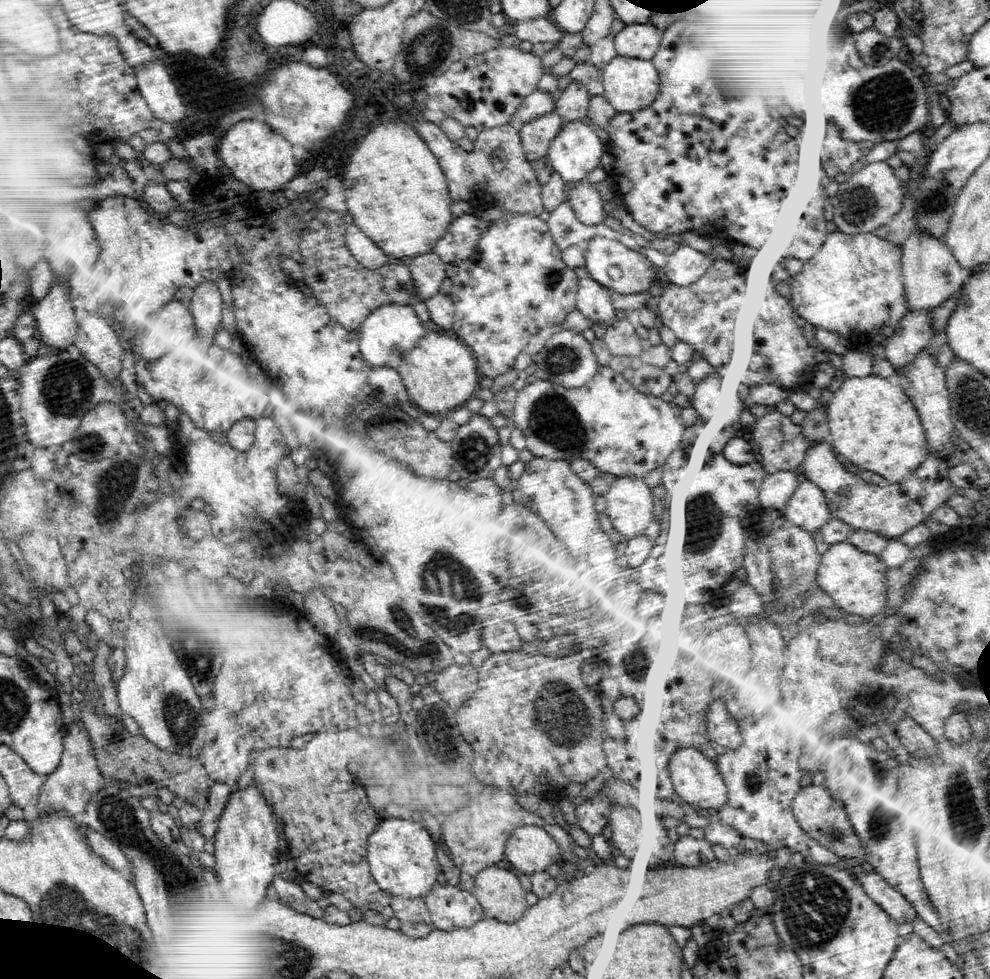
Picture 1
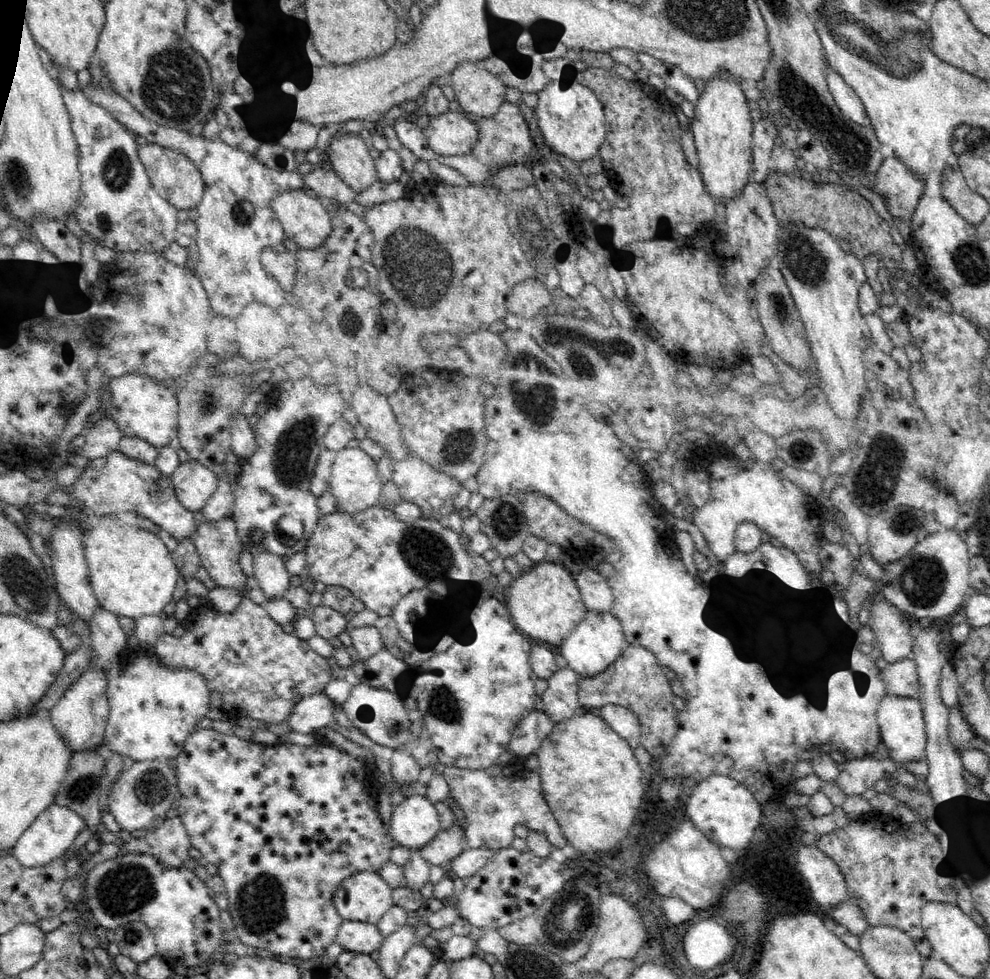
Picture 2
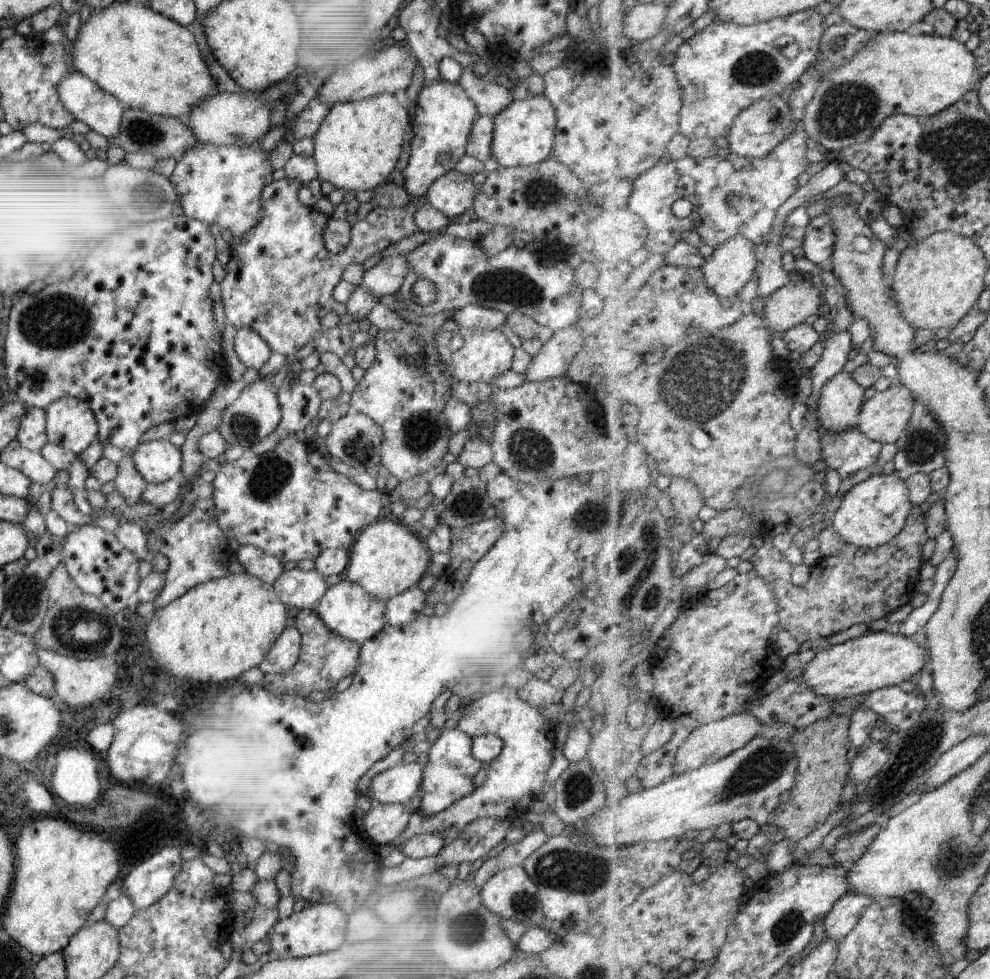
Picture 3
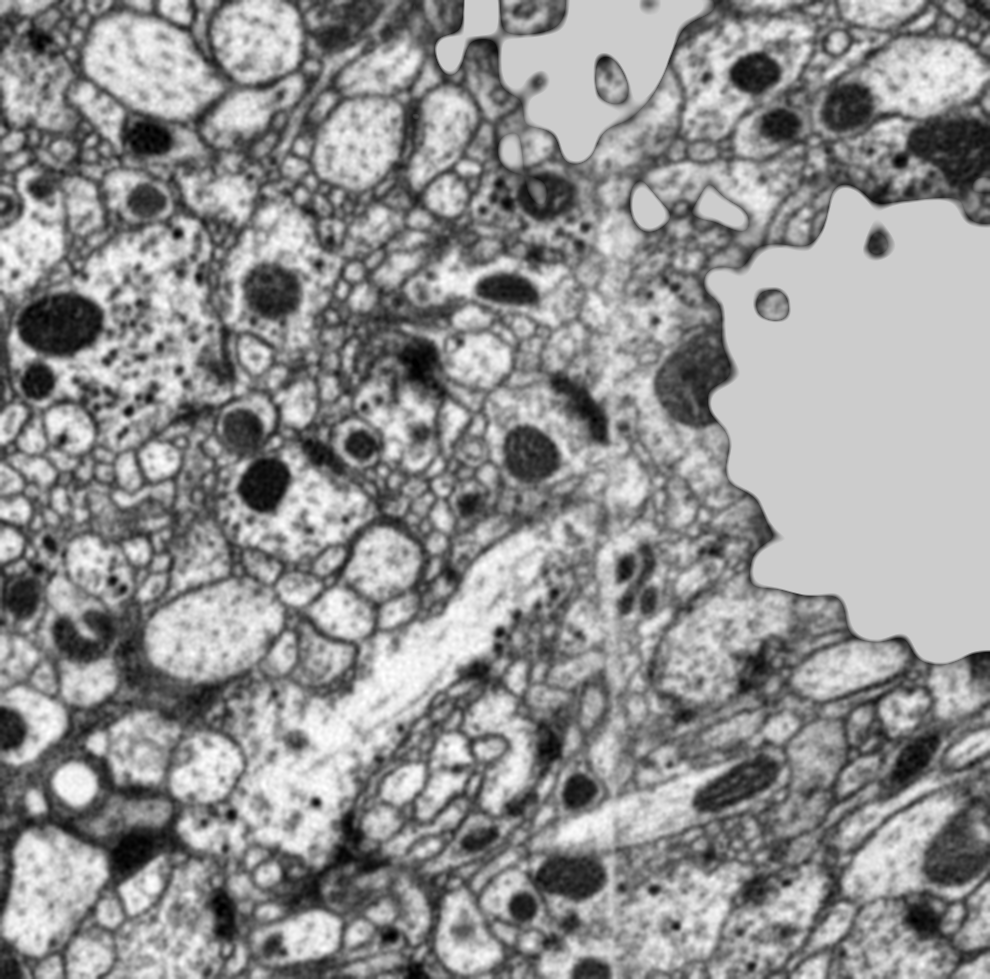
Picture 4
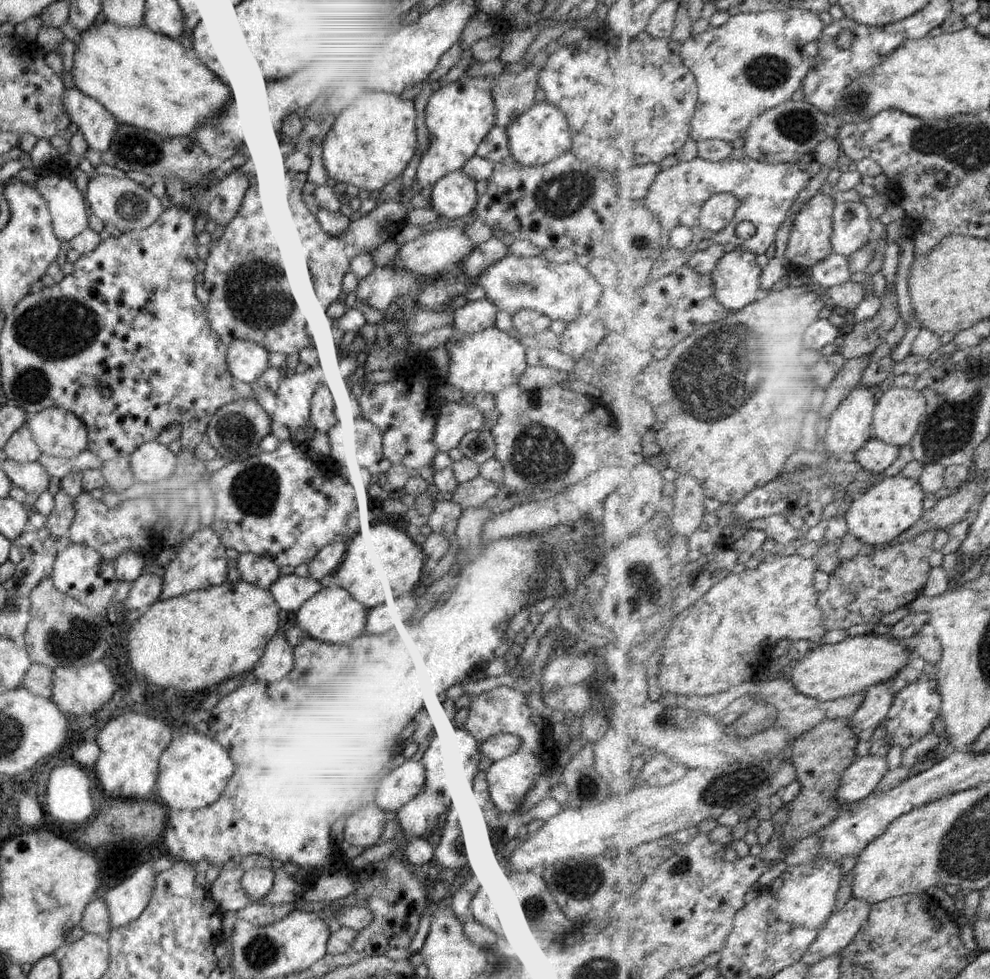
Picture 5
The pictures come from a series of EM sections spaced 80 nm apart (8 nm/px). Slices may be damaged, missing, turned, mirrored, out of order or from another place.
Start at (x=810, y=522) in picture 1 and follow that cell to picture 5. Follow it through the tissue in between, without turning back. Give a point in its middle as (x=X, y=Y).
(x=453, y=197)

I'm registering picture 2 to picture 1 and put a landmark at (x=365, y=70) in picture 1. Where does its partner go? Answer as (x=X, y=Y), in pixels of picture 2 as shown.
(x=625, y=899)

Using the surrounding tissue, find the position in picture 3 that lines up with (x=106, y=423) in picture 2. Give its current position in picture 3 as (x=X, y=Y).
(x=503, y=95)

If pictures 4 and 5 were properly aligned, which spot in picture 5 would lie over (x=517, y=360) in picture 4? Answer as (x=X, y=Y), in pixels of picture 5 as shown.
(x=528, y=356)

